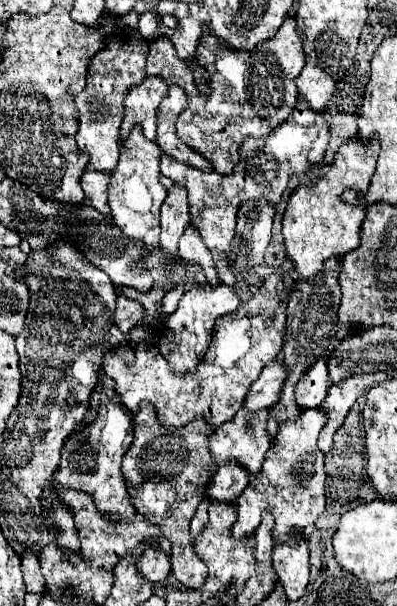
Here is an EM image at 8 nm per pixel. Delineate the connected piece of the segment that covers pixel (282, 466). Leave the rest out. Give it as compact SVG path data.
M307 409L297 421L287 421L279 427L279 433L275 437L273 449L267 451L267 457L263 461L263 467L257 477L251 479L251 483L245 487L245 491L237 499L237 521L231 527L231 537L241 541L241 537L249 537L255 533L255 529L261 523L261 513L269 511L275 517L273 527L273 543L275 545L297 545L295 533L303 533L305 525L313 525L315 519L325 509L325 471L323 471L323 453L317 449L317 437L325 425L325 413L317 409Z

